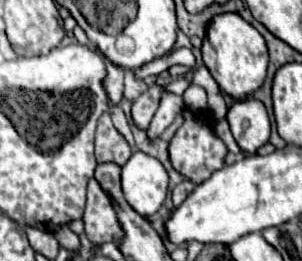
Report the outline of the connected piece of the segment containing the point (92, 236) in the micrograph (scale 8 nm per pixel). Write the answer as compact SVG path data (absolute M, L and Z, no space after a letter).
M90 179L88 183L88 199L86 199L86 211L82 221L84 221L86 237L94 245L120 241L124 237L116 211L106 191L96 183L96 179Z

